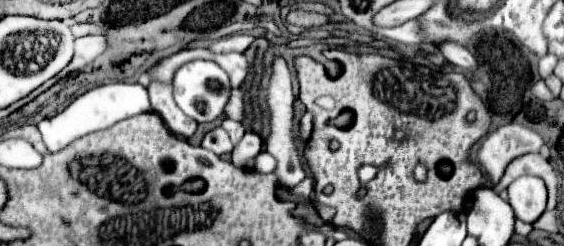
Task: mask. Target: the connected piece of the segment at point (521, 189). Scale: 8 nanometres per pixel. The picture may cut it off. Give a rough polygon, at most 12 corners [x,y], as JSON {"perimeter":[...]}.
{"perimeter":[[524,175],[508,187],[514,215],[534,223],[546,209],[546,185]]}

